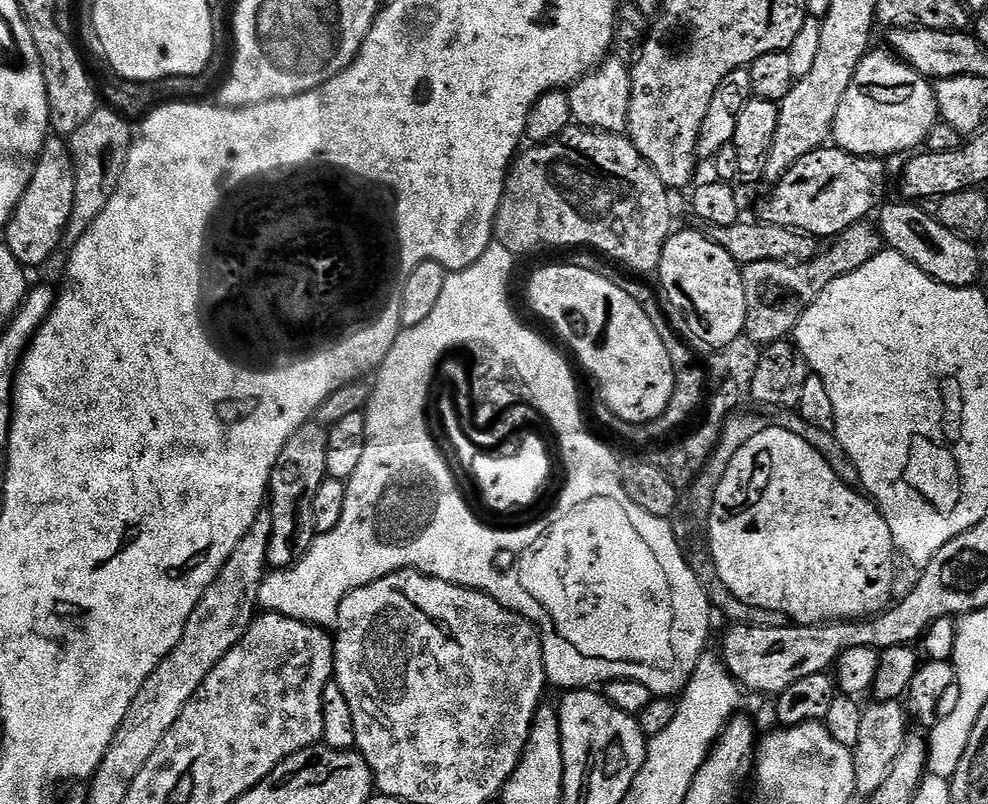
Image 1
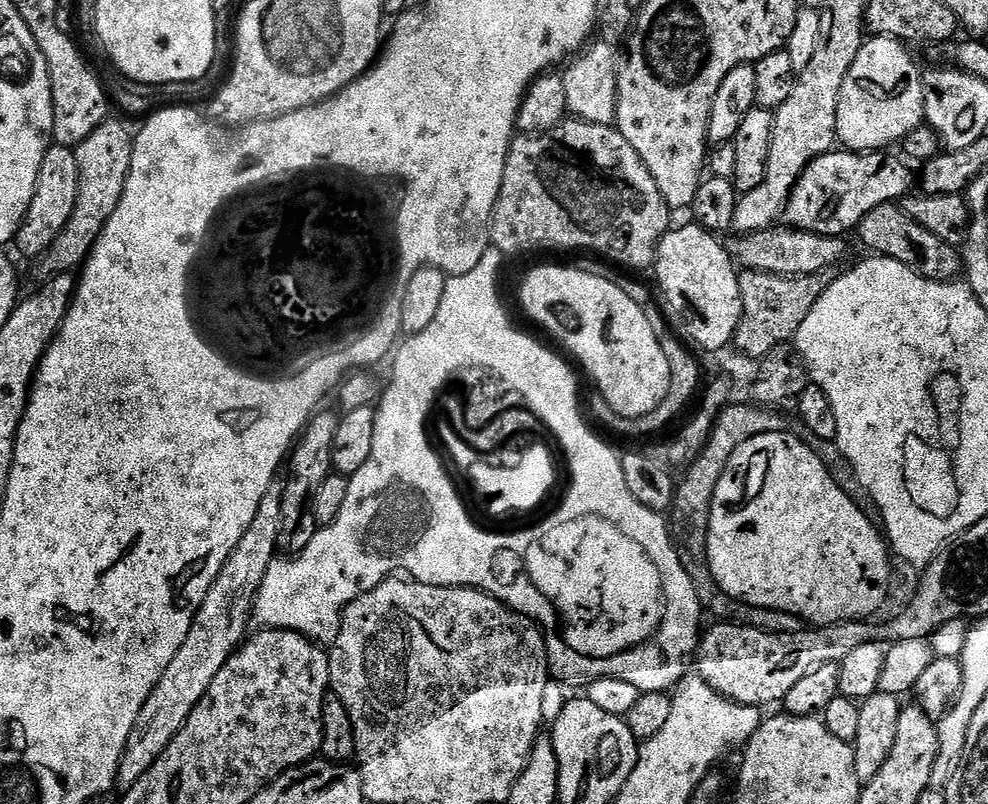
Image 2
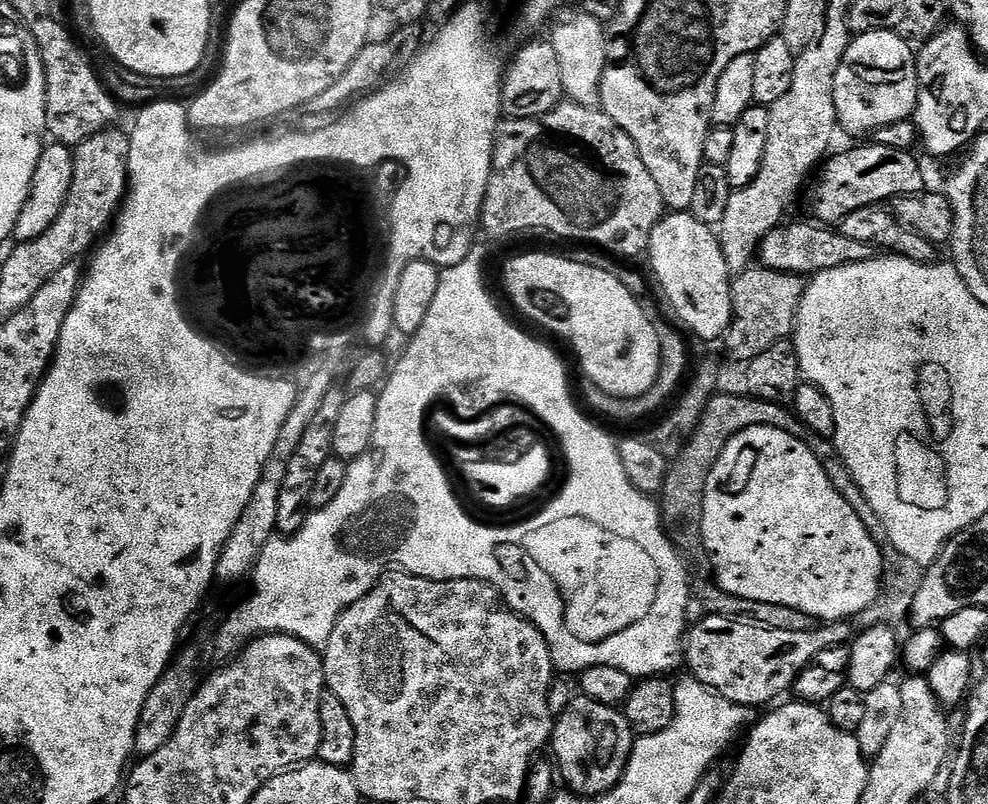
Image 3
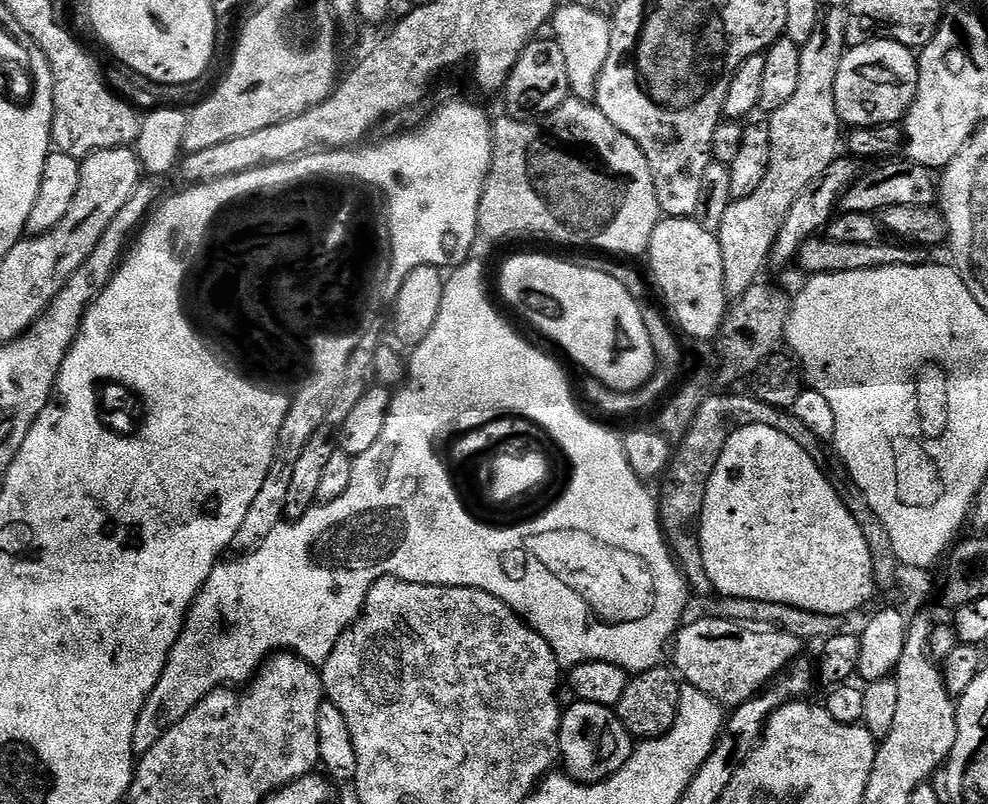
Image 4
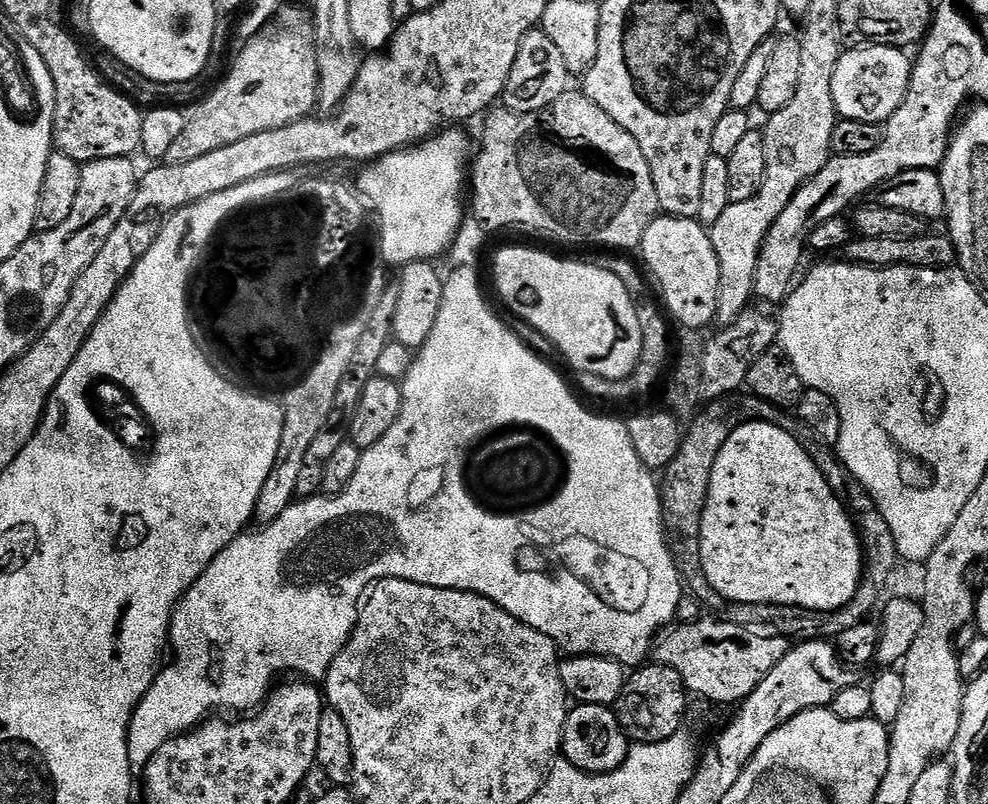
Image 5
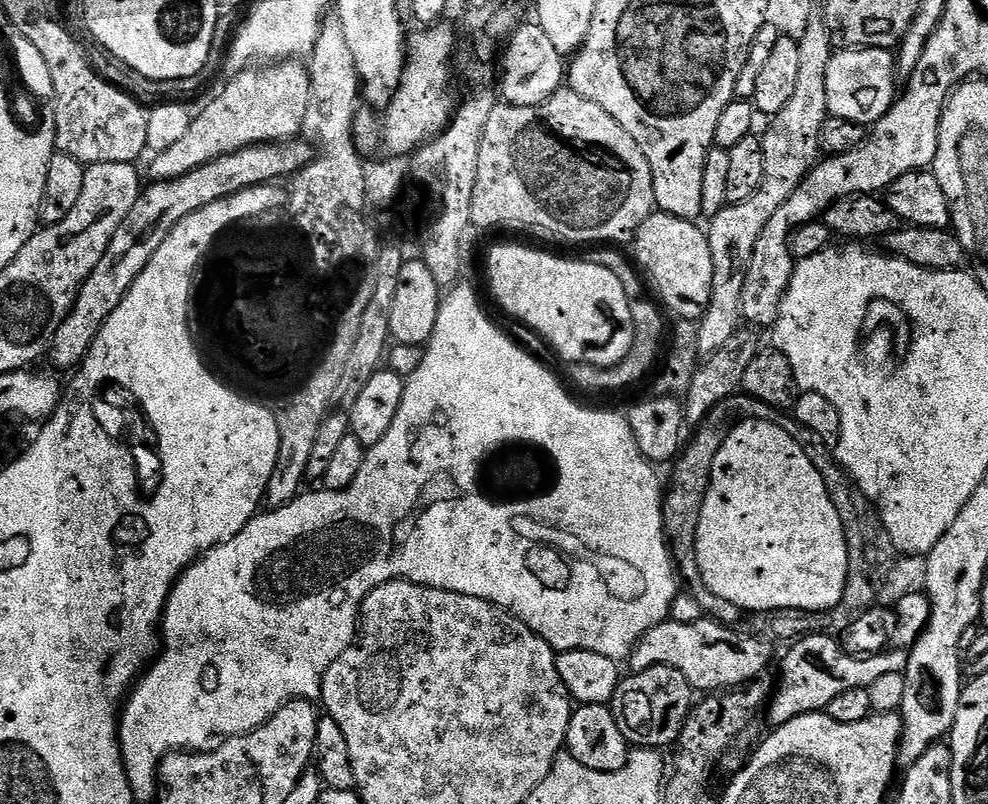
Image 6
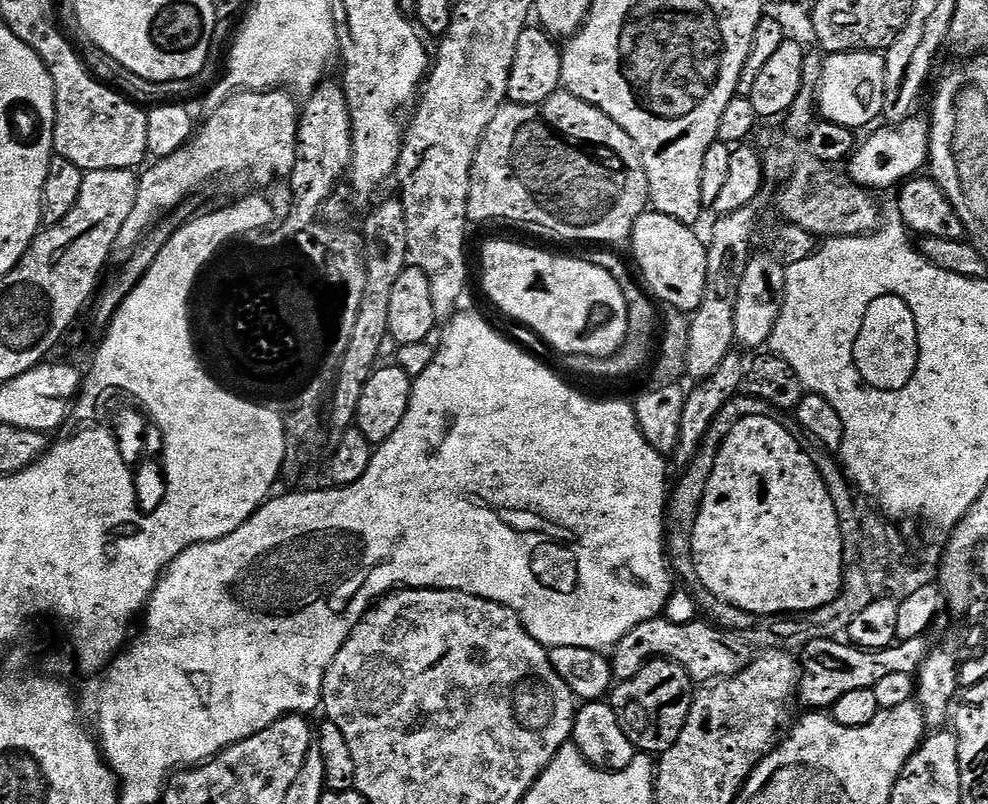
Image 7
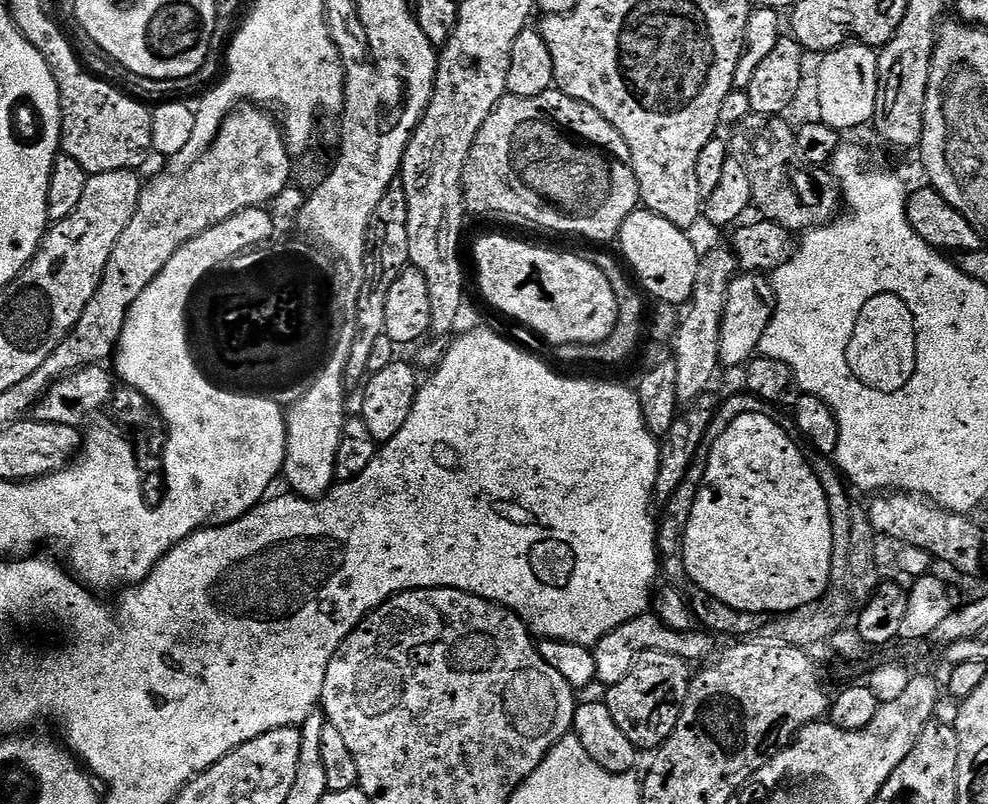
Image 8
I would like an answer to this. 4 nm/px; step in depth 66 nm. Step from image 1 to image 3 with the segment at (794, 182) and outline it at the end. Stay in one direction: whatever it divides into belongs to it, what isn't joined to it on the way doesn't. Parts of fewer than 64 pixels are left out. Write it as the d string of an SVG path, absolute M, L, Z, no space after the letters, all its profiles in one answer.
M875 142L869 144L869 148L850 149L848 156L844 156L845 154L833 155L819 169L818 175L815 177L815 180L817 179L816 189L812 192L812 212L817 216L813 217L821 225L836 226L846 218L846 214L854 214L854 210L862 210L864 206L870 206L871 204L883 205L888 202L884 200L892 202L897 198L918 196L925 191L924 172L920 169L920 164L915 160L915 155L912 152L894 150Z

